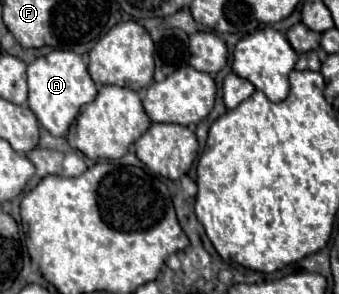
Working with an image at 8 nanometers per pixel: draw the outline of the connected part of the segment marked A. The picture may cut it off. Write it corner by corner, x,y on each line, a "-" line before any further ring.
52,50
46,56
36,58
26,68
28,80
28,108
36,114
38,122
52,134
64,136
84,104
96,98
96,86
88,74
88,68
80,54
72,50

